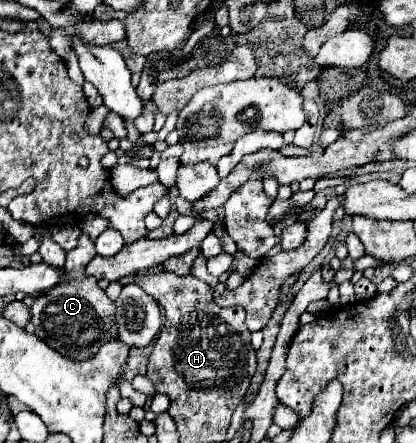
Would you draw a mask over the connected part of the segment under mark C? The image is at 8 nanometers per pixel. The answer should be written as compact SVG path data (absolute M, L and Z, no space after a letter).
M87 234L79 236L79 244L67 252L67 262L63 266L65 280L51 288L47 294L37 294L35 304L31 306L35 334L63 356L71 356L71 360L87 360L95 356L95 352L113 338L119 338L115 328L115 304L107 298L107 294L97 286L95 278L87 278L83 274L87 262L95 256L95 246Z

